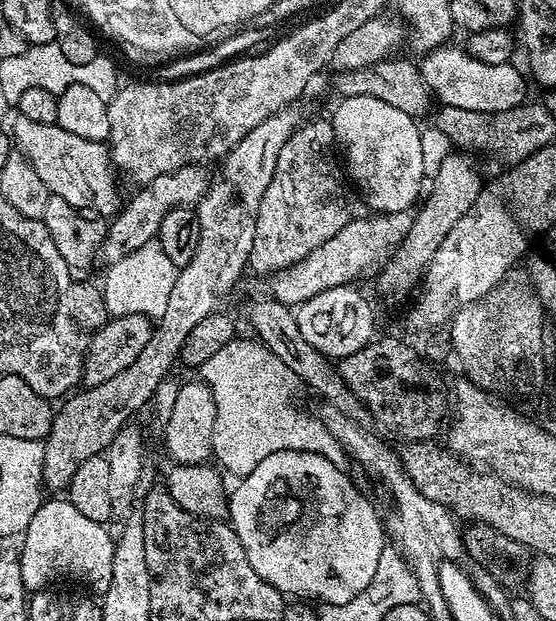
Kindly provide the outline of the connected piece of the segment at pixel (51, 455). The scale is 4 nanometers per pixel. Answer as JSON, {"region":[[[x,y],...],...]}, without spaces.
{"region":[[[298,109],[277,111],[272,113],[272,117],[260,121],[260,125],[256,125],[256,129],[252,129],[252,133],[243,137],[221,160],[222,172],[216,175],[202,200],[196,204],[200,225],[196,253],[192,253],[188,265],[179,270],[168,305],[157,320],[148,345],[144,345],[144,353],[140,353],[140,357],[136,357],[124,373],[116,373],[116,377],[100,385],[71,394],[61,404],[63,407],[55,410],[52,429],[44,440],[42,478],[43,484],[54,490],[52,492],[61,492],[58,491],[61,487],[62,490],[69,488],[72,473],[76,473],[88,457],[103,454],[116,433],[133,420],[130,418],[145,403],[147,406],[153,400],[157,386],[171,374],[174,363],[176,367],[184,337],[188,337],[188,333],[192,333],[192,328],[204,321],[204,317],[219,310],[218,298],[237,283],[242,270],[247,270],[252,237],[256,237],[256,213],[260,209],[260,201],[264,201],[264,189],[268,189],[268,181],[272,181],[272,173],[276,173],[276,157],[280,157],[284,141],[292,137],[304,119],[300,112],[294,110]]]}

